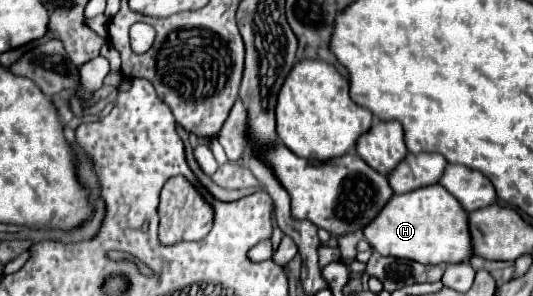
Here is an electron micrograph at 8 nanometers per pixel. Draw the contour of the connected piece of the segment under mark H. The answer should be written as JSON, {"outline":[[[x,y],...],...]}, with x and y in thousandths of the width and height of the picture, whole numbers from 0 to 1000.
{"outline":[[[814,622],[769,655],[739,655],[717,723],[683,777],[694,831],[717,865],[762,872],[788,892],[867,892],[889,865],[878,716],[833,628]]]}

